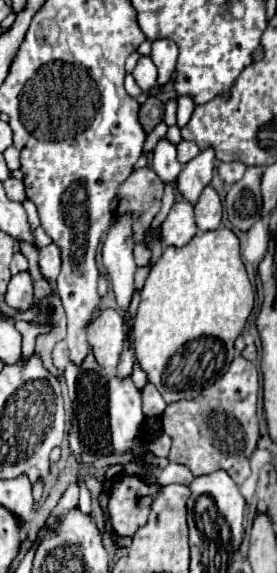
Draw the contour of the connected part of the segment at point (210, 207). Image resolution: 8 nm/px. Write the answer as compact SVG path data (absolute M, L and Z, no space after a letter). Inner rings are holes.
M207 185L207 189L203 189L199 203L195 205L195 223L199 227L199 231L213 231L221 225L221 215L223 215L223 207L221 207L221 199L217 195L217 191Z

